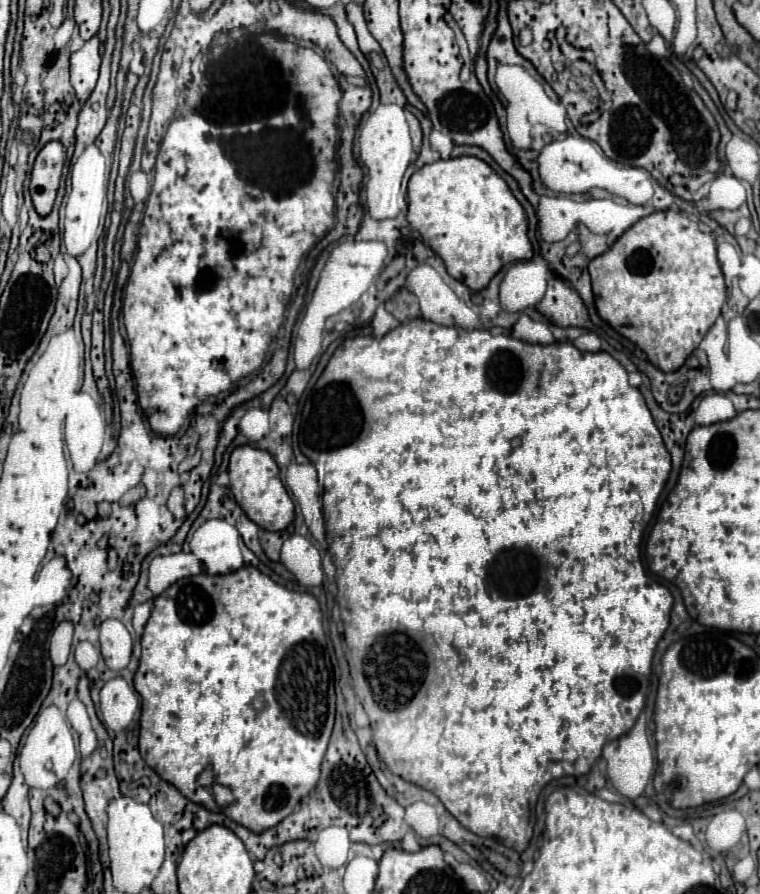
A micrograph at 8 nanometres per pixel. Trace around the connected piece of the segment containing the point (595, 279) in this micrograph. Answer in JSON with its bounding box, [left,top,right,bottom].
[588,209,726,373]

